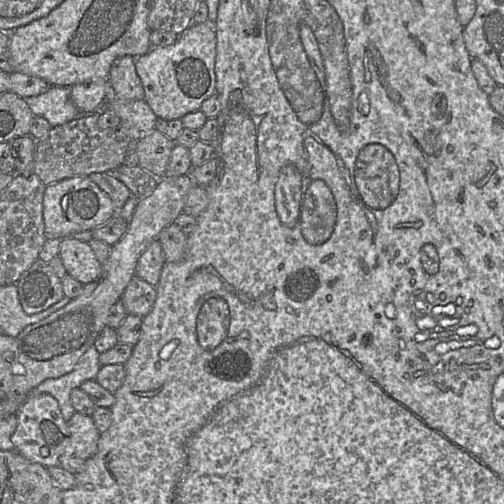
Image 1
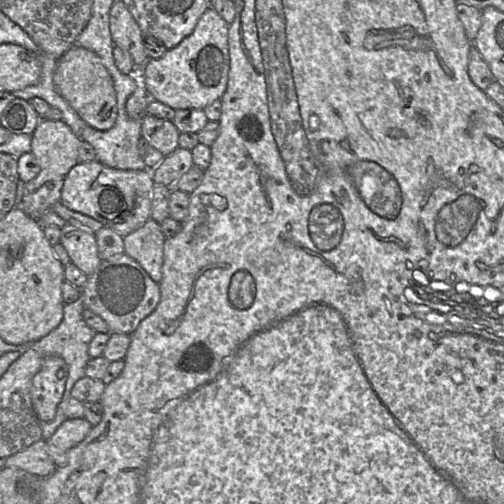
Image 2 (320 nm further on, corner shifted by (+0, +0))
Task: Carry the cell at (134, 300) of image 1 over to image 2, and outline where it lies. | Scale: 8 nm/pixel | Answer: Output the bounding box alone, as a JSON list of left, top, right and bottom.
[82,253,160,335]

